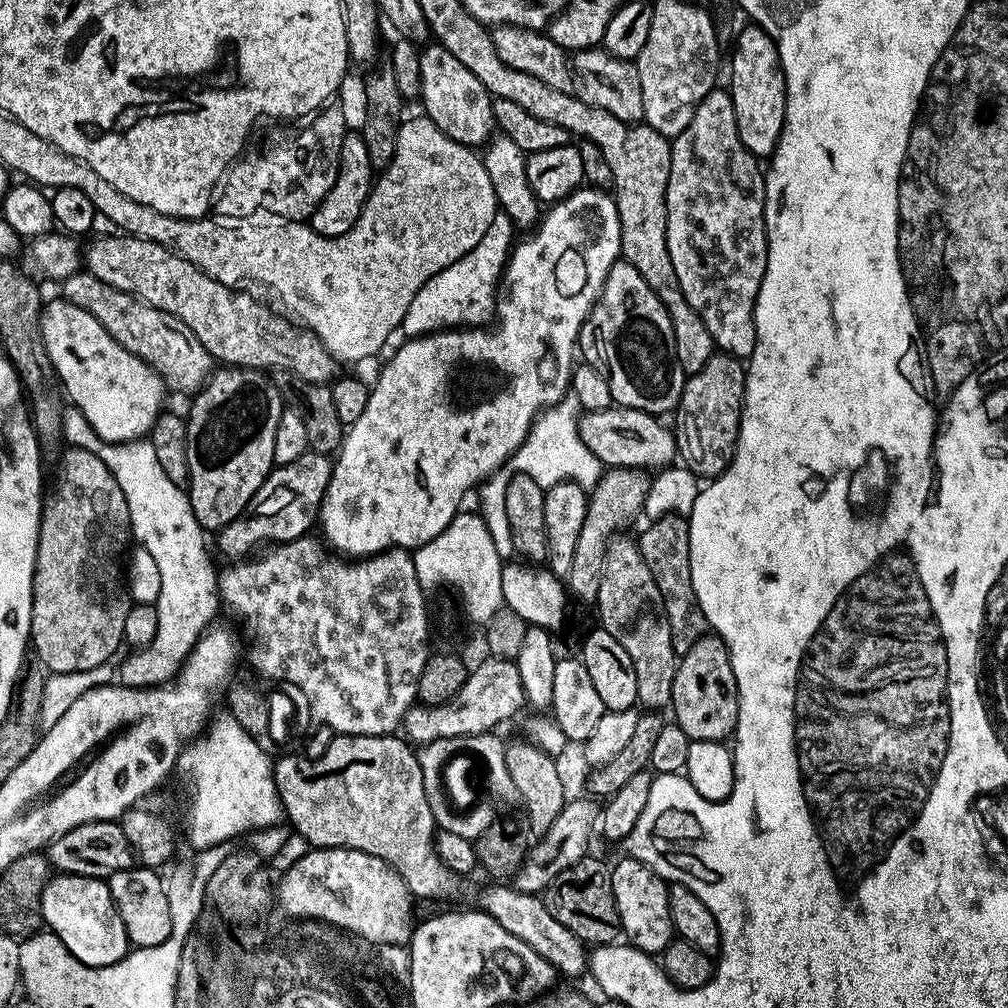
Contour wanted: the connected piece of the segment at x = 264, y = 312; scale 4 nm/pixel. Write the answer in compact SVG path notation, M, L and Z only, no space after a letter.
M127 234L101 235L94 240L89 248L87 245L82 256L87 272L106 282L106 286L137 296L190 326L213 361L238 368L287 369L304 380L321 382L331 381L337 375L337 361L316 335L297 326L291 319L283 320L254 297L218 283L213 276L206 275L177 252L169 252L158 242Z

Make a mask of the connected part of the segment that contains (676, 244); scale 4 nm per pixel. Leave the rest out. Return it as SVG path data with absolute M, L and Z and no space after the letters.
M717 86L712 89L702 102L694 110L694 118L682 134L678 134L671 141L672 145L672 169L666 186L666 246L670 250L670 262L674 262L674 274L678 274L678 286L682 286L682 294L686 294L686 302L694 306L698 318L706 322L706 330L710 330L710 338L713 345L721 352L729 352L732 356L747 358L752 355L756 345L756 299L758 290L762 286L762 278L766 274L766 262L768 261L768 239L764 229L764 177L762 164L757 157L752 155L746 146L742 146L742 138L738 138L738 122L734 114L734 102L731 91L722 90Z

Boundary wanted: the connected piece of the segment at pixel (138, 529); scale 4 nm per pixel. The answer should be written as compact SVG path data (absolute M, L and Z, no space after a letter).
M65 407L62 414L62 430L64 439L73 448L85 448L94 453L114 474L118 486L122 486L122 494L126 496L126 506L130 508L130 522L132 523L132 535L135 543L145 548L154 558L155 565L159 569L159 577L162 580L161 590L155 602L158 614L158 630L149 644L133 651L133 656L128 656L118 664L118 680L126 688L155 688L157 684L166 684L184 664L184 660L192 652L193 646L201 636L208 631L216 611L221 611L220 581L218 579L217 565L212 565L208 557L208 548L204 545L205 529L200 527L198 518L194 518L194 510L188 501L187 491L181 485L170 482L170 477L162 470L158 457L154 454L154 446L151 439L141 438L127 440L125 444L107 444L100 440L98 434L86 422L86 418L77 408Z

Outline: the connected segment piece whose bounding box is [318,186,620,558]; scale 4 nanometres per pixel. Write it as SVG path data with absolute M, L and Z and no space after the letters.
M581 186L571 192L564 200L551 205L543 213L542 219L535 225L534 231L524 241L517 243L511 250L504 267L502 283L498 289L494 326L465 327L455 330L435 331L431 335L409 339L388 360L388 365L380 372L380 377L370 388L370 402L366 402L366 411L362 418L354 422L345 431L344 442L332 466L330 486L326 486L326 494L320 503L318 528L324 531L323 539L333 553L344 558L363 558L376 556L387 548L406 548L415 550L426 542L438 538L446 526L461 511L464 495L468 491L483 484L489 476L495 474L500 467L522 446L532 428L536 417L549 405L556 405L570 391L572 369L578 356L580 327L583 326L588 312L600 296L602 286L606 282L606 274L610 274L610 266L614 266L620 256L620 219L616 209L616 201L607 191L591 186Z

